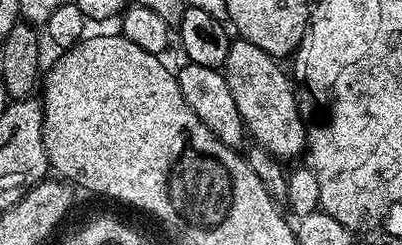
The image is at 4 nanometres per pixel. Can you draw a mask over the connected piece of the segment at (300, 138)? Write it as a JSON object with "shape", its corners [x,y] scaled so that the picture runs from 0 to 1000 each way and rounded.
{"shape":[[[585,155],[567,200],[557,302],[567,331],[567,363],[577,363],[577,396],[587,408],[587,445],[597,445],[597,478],[607,494],[619,563],[639,596],[667,624],[677,624],[694,657],[731,649],[741,629],[764,612],[761,502],[754,457],[741,445],[744,392],[736,384],[734,343],[724,310],[701,294],[704,261],[682,229],[657,216],[657,200],[639,196],[614,159]]]}

